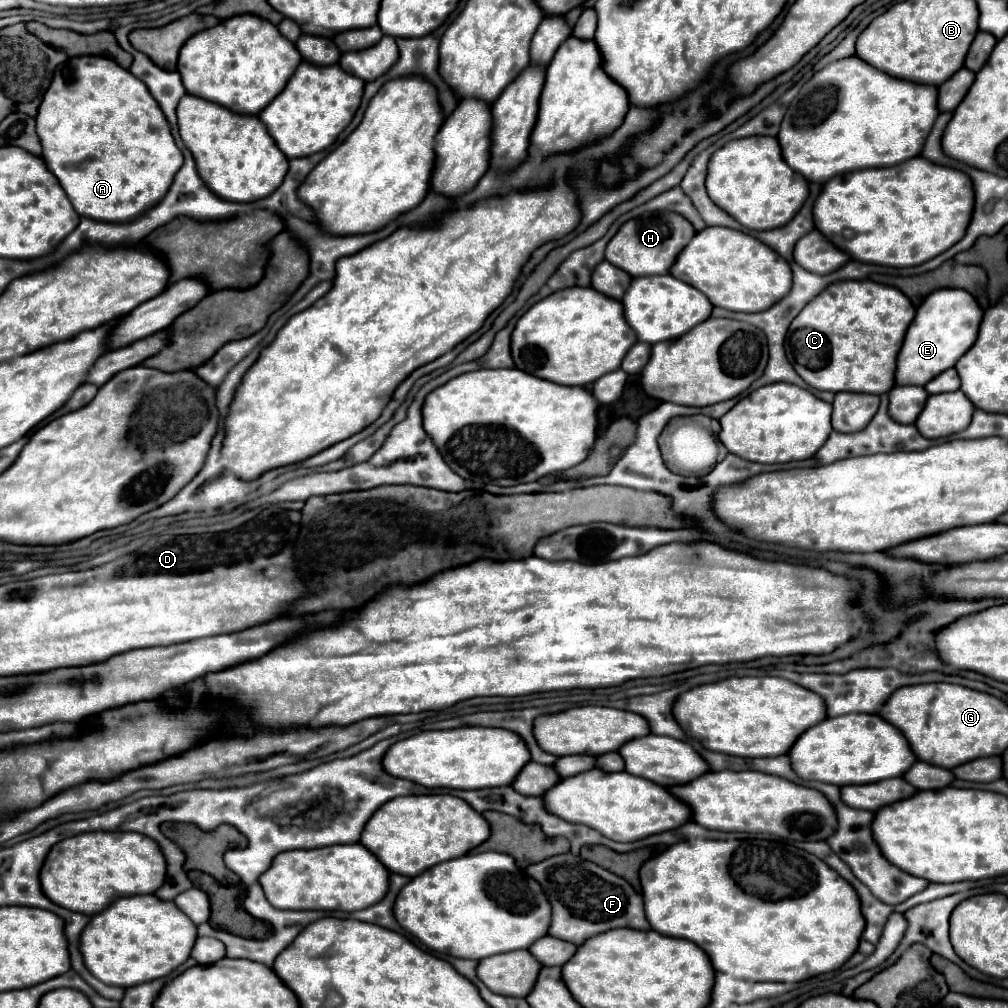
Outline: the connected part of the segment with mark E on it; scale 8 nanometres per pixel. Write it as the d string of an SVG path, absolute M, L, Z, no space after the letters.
M940 288L934 290L916 310L916 316L906 332L902 350L898 354L896 384L924 386L932 376L952 368L956 360L972 348L982 322L982 308L978 300L962 288Z

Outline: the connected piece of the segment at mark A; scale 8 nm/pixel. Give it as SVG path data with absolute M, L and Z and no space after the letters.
M76 56L66 60L64 64L60 64L56 68L56 74L50 82L50 88L44 94L44 100L38 108L38 116L36 116L36 134L42 142L42 158L46 160L48 168L52 170L52 174L60 180L60 186L66 190L74 210L84 216L84 218L92 218L92 220L100 220L100 222L112 222L112 224L124 224L124 222L132 222L136 218L140 218L144 212L148 212L150 208L154 208L168 192L168 188L172 186L172 180L176 176L176 172L180 170L180 166L184 164L182 152L180 148L174 144L174 138L170 134L170 126L166 116L162 114L160 106L156 104L156 100L152 98L152 94L148 92L148 88L144 88L144 84L140 80L136 80L136 76L132 76L128 70L120 68L114 60L110 58L102 58L102 56Z

